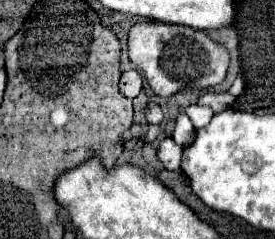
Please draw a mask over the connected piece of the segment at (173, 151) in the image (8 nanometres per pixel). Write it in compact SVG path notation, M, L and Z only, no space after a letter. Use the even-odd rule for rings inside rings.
M162 139L158 145L158 159L166 169L180 169L182 147L176 145L172 139Z

